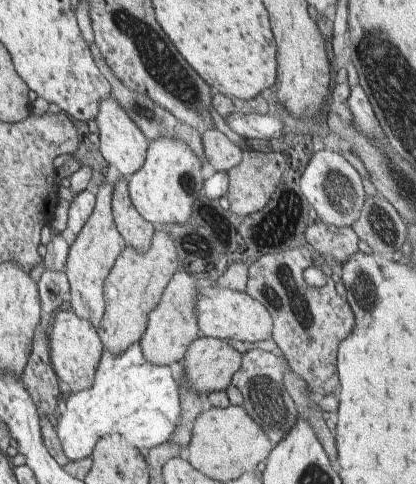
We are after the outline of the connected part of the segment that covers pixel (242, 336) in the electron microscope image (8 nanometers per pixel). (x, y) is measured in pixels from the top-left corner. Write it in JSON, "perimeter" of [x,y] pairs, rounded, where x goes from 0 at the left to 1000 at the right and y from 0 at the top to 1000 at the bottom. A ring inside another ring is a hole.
{"perimeter":[[[493,579],[471,620],[478,694],[524,700],[563,698],[579,707],[623,707],[654,698],[656,655],[651,647],[591,603],[534,597]]]}

